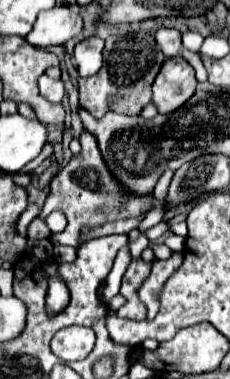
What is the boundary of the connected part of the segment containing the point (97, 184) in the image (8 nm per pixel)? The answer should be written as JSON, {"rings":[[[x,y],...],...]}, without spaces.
{"rings":[[[85,132],[81,136],[81,154],[73,156],[69,164],[63,166],[51,180],[51,192],[38,217],[44,220],[51,210],[63,210],[69,224],[61,234],[55,234],[53,238],[61,244],[75,246],[75,242],[79,242],[79,226],[83,226],[83,222],[91,222],[91,226],[97,226],[99,206],[111,202],[111,198],[115,198],[115,186],[111,186],[111,174],[107,174],[107,166],[103,166],[103,158],[99,154],[95,138],[91,138],[91,134]]]}

